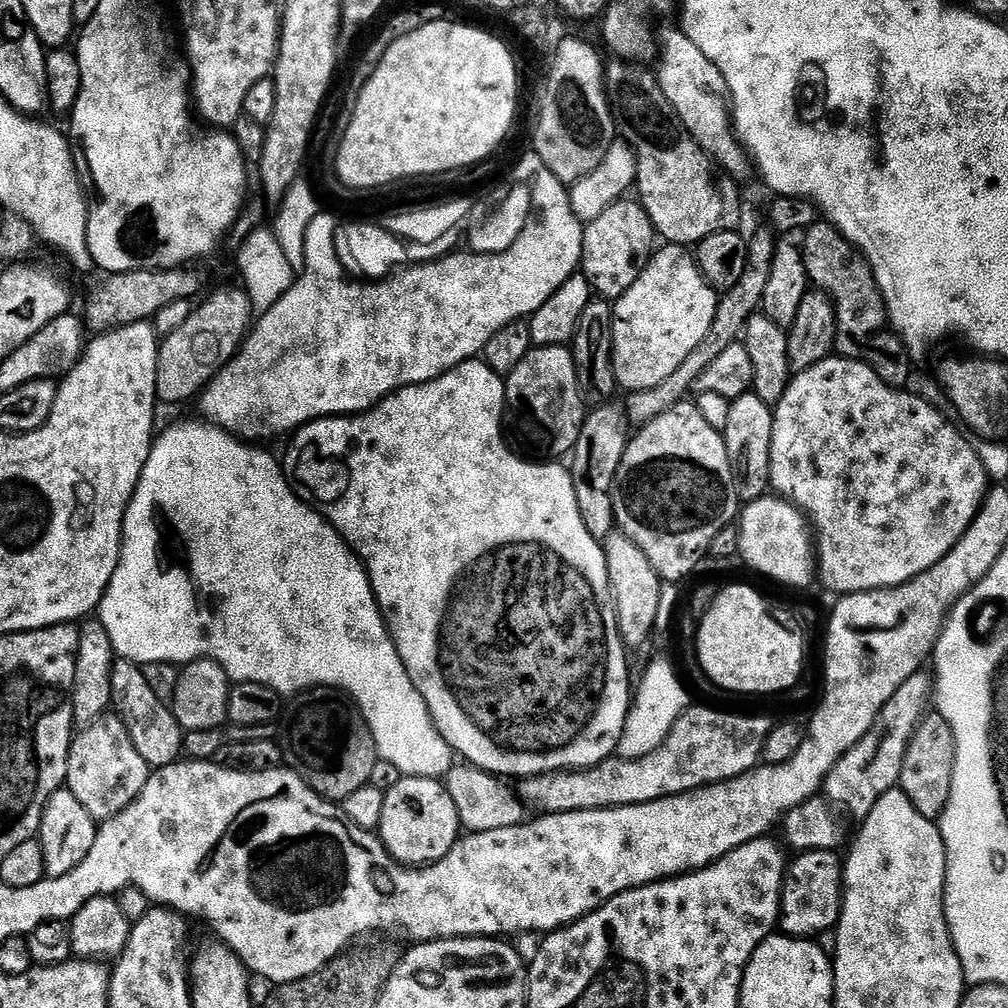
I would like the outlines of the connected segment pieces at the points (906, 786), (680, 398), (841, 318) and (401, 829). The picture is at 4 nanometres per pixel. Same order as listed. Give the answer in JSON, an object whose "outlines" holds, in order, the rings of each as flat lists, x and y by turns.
{"outlines":[[[939,714,925,715,908,743,898,786,904,791,906,798,910,798,914,810,918,810,918,814,922,814,927,820,939,818,948,804,955,757,954,734,944,717]],[[765,226,757,230,748,240,748,257,746,258,746,270,742,270,742,278,738,278,736,285,728,292,719,297,714,322,710,326,710,334,694,351,658,386,650,386,650,390,631,393,627,398,628,410,626,416,633,425,643,426,649,424,658,414,666,414,675,404,685,403,688,391,696,384,696,379,707,370,708,367,715,365,723,357,724,353,729,351,743,337,744,327,748,325,748,320,761,311,766,294,766,282,770,279,770,266,776,253,777,237,774,235,771,227]],[[814,223,803,236,802,251,808,279,819,291,827,292,836,307,835,355,870,366,891,388,904,388,910,357,903,340,889,330,888,305,876,285,871,266,833,224]],[[401,775,398,786,394,786,384,794,382,822,378,829,378,835,384,843,385,850,402,865,427,866,442,859,462,835,458,810,454,806,454,798,450,798,447,783,430,777]]]}

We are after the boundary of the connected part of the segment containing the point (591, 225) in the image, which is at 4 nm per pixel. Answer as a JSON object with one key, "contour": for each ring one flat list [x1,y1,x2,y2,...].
{"contour":[[621,198,613,202,598,218,588,222,584,230,582,274,590,282,593,293,609,302,619,300,626,290,630,290,630,286,634,286,651,260,658,240,658,233,647,210,635,199,628,199]]}

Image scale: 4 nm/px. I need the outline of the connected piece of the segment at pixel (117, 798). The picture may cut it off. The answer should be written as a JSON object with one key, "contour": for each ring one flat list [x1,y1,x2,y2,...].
{"contour":[[105,714,75,733,68,755,66,788,86,806,86,810,90,810,97,822,114,818,133,804,138,794,142,794,149,775,146,758,134,750,134,742,119,716]]}

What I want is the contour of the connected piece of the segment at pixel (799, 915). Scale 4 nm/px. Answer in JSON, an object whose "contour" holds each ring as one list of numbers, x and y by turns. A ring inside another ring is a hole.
{"contour":[[813,848,801,852,796,861,787,865,784,873,784,890,780,893,780,919,778,928,783,935,797,938,816,938,819,932,831,933,840,922,840,909,844,907,844,866,835,851]]}

